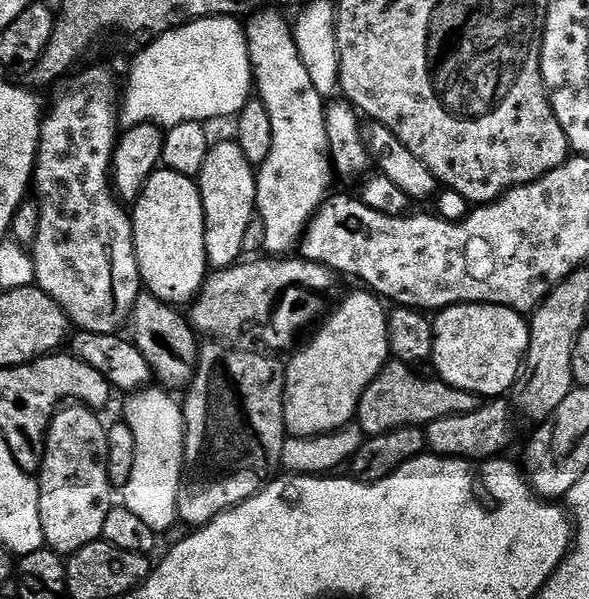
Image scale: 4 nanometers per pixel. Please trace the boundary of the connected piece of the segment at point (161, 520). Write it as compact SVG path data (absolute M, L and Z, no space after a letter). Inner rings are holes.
M141 388L127 395L128 403L124 406L123 422L134 434L134 472L130 472L130 480L122 488L122 505L130 508L139 518L150 524L157 532L168 530L177 525L176 496L180 487L180 473L184 470L184 411L179 401L175 402L173 395L164 388Z

